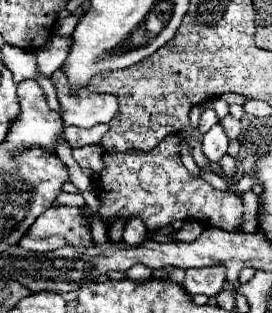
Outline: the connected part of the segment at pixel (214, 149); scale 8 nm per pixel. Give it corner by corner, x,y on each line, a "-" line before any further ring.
217,123
215,127
211,127
211,129
203,135
203,141
201,141
201,143
203,143
203,153
205,153
205,157
211,159
211,161
219,161
221,155
225,155
225,151
227,151
229,139
227,139
227,135
225,135
221,123

